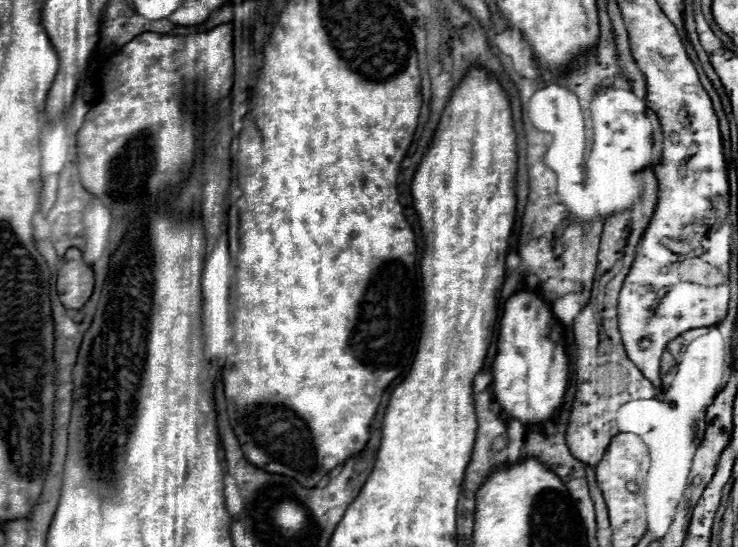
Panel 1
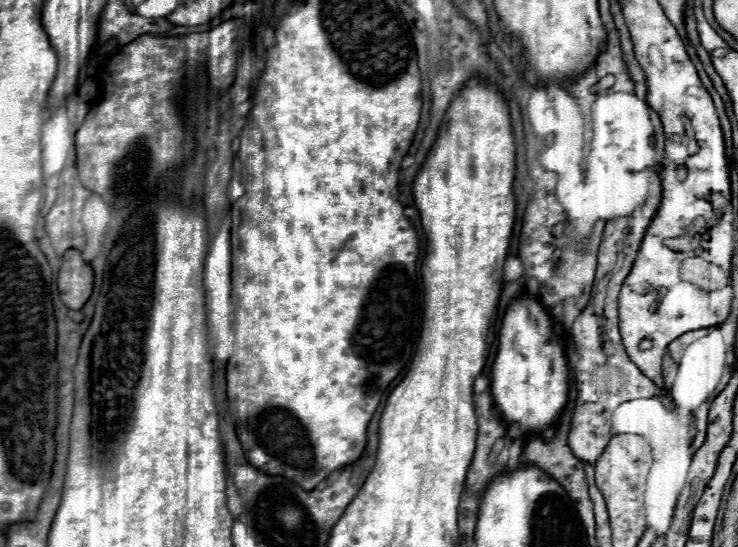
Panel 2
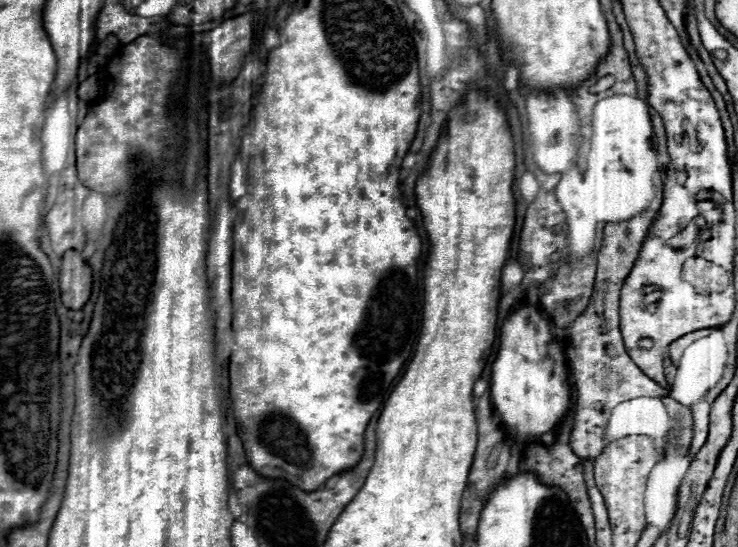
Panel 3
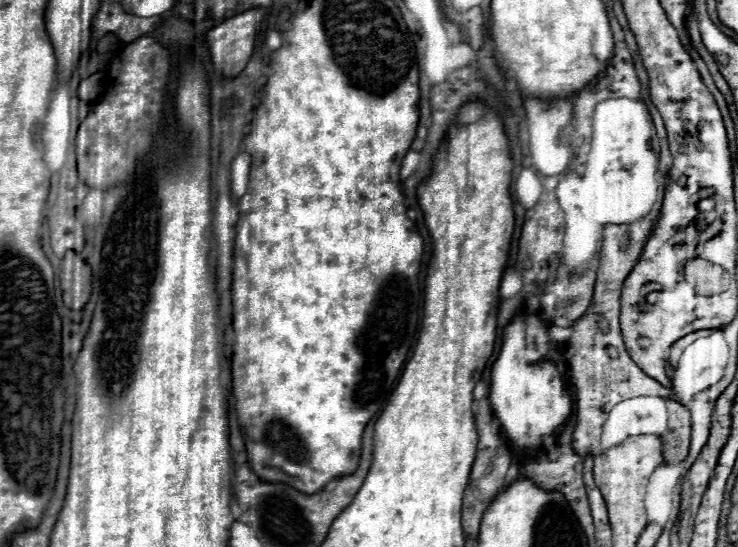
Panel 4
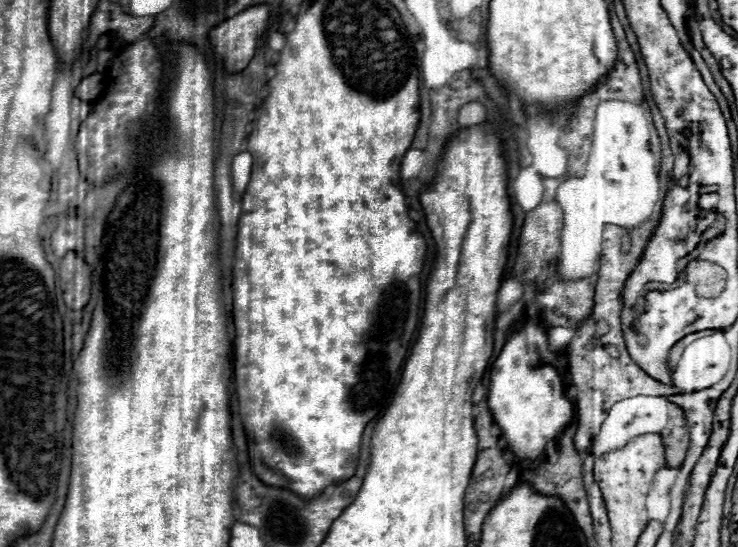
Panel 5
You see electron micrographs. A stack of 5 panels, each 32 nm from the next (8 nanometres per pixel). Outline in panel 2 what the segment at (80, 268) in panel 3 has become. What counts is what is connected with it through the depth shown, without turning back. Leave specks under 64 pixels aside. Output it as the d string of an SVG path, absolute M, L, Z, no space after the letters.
M78 250L66 252L66 266L60 270L60 298L70 310L80 310L92 294L92 268L80 258Z

